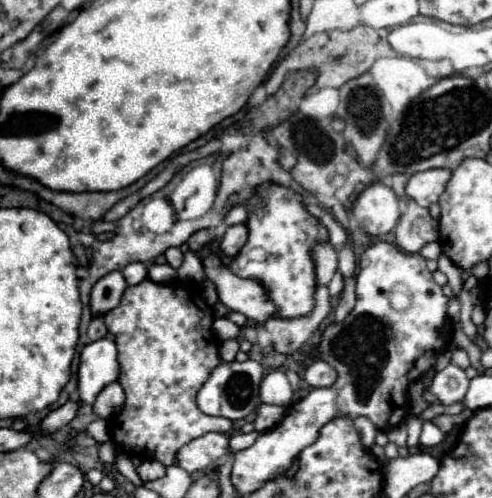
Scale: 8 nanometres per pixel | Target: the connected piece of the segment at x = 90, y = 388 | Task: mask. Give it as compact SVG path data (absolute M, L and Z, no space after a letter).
M109 338L97 340L87 344L81 350L81 364L79 364L79 384L77 392L81 402L93 404L97 394L119 376L119 362L117 362L117 348L115 342Z

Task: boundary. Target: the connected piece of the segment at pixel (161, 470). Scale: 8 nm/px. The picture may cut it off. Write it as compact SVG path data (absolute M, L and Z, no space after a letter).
M143 460L143 464L137 466L137 474L143 482L151 482L165 474L165 466L159 460Z

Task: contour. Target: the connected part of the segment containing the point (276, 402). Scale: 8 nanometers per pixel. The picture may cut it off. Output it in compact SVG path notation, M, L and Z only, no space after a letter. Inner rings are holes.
M271 372L261 382L261 402L273 406L289 406L293 400L293 390L283 372Z

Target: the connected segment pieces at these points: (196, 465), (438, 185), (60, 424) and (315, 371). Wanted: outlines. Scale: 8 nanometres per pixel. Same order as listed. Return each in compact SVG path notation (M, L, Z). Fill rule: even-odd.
M207 432L195 440L191 440L187 446L179 450L177 466L181 466L185 472L193 474L197 470L211 468L223 454L227 454L227 436L219 432Z
M425 170L409 178L405 186L407 198L415 200L419 206L429 206L439 200L447 180L451 178L449 170Z
M69 400L61 408L49 412L49 416L41 422L41 430L47 432L47 434L53 434L53 432L65 428L75 418L75 414L77 414L77 402L75 400Z
M311 360L309 366L305 368L303 380L311 386L311 388L325 388L331 386L337 378L337 372L323 360Z

